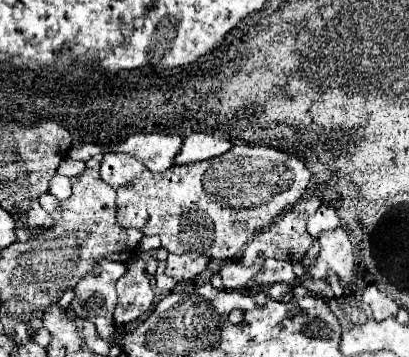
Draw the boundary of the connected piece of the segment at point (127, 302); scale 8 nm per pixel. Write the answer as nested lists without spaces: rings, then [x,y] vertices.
[[[146,251],[138,255],[138,261],[128,265],[128,273],[118,279],[118,303],[114,309],[114,323],[126,325],[142,317],[150,305],[154,303],[154,291],[150,287],[150,279],[146,275],[144,263],[154,251]]]

